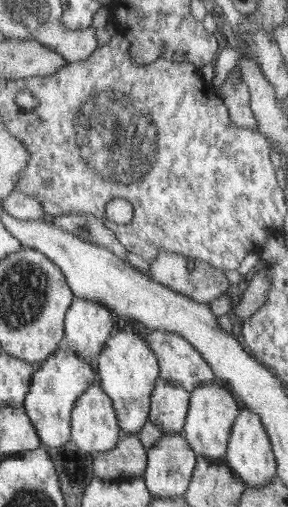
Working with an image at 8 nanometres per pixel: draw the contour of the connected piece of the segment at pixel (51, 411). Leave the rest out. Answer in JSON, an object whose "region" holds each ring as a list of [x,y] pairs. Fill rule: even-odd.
{"region":[[[65,345],[40,364],[40,368],[33,377],[30,392],[25,400],[25,407],[44,444],[48,444],[52,448],[58,448],[64,444],[72,447],[71,430],[74,407],[84,391],[97,382],[96,368],[86,359],[82,359],[76,349],[67,348]]]}

